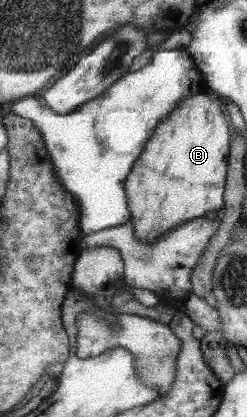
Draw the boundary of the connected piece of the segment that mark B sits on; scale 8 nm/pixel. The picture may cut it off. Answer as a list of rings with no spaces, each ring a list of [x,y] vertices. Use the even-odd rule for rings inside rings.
[[[205,86],[196,95],[183,99],[179,107],[159,123],[125,182],[134,240],[150,245],[187,221],[203,218],[206,211],[218,211],[223,207],[228,139],[228,123],[220,113],[220,97]]]

